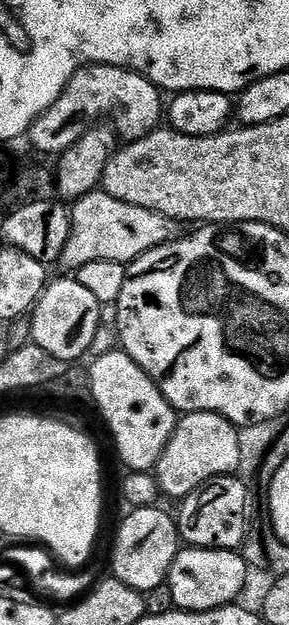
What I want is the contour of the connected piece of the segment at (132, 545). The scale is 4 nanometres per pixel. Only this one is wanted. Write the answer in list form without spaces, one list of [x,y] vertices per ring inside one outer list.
[[[159,506],[137,508],[128,511],[119,533],[115,536],[115,553],[111,556],[111,564],[115,567],[114,579],[125,582],[130,588],[150,594],[154,588],[163,588],[169,570],[175,561],[175,555],[181,547],[179,525],[176,517],[162,512]]]

